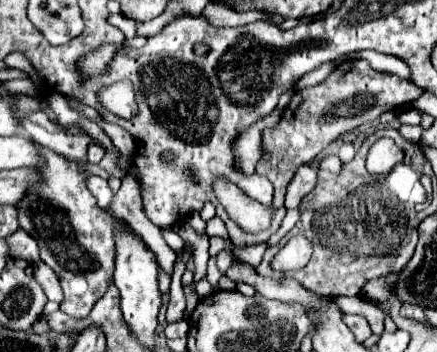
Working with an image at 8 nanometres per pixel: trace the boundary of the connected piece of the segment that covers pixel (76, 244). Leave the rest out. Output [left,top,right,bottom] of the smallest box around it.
[17,91,125,318]

